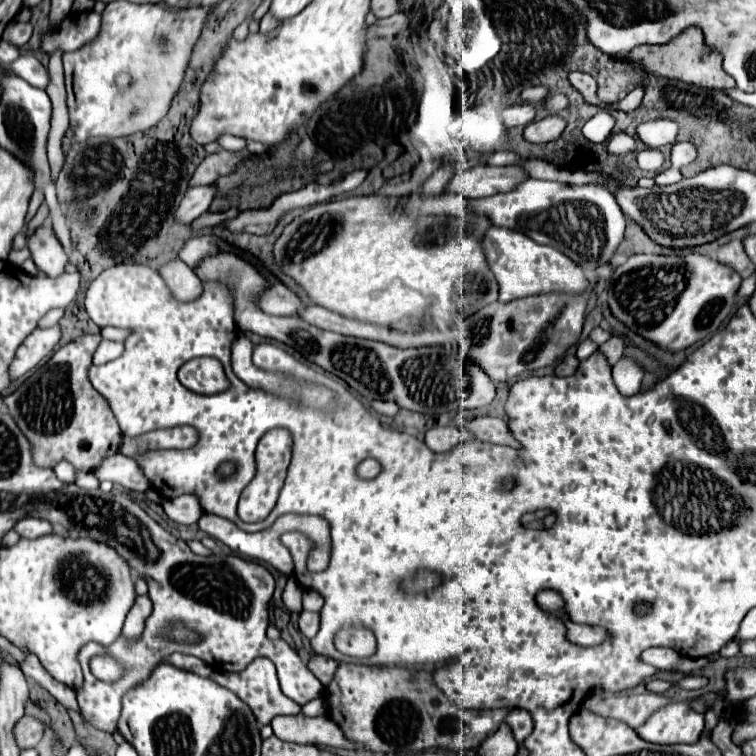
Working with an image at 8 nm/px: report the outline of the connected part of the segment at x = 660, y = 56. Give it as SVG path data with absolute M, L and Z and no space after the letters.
M686 28L686 32L678 34L674 40L662 46L638 46L630 54L628 60L642 64L648 72L658 72L658 76L670 76L678 80L686 80L688 84L700 84L708 88L708 82L734 82L726 72L722 72L722 56L710 52L706 44L702 44L702 30L700 28Z

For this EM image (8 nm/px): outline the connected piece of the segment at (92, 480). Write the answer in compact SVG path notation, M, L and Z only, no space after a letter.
M78 472L76 476L76 484L80 488L98 488L98 478L94 476L94 472Z

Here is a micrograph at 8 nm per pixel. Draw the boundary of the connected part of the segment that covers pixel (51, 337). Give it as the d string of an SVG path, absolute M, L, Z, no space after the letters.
M52 326L52 328L46 328L46 330L34 330L22 344L20 348L16 350L14 354L14 360L10 362L10 368L8 368L8 376L14 380L14 378L20 378L24 376L28 370L32 370L46 354L50 354L54 350L54 346L58 344L60 340L60 328L58 326Z

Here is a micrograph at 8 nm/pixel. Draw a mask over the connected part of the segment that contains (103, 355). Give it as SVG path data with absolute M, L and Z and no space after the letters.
M102 340L100 346L94 352L94 362L96 364L106 364L114 358L118 358L124 352L124 344L122 342L112 342L112 340Z

